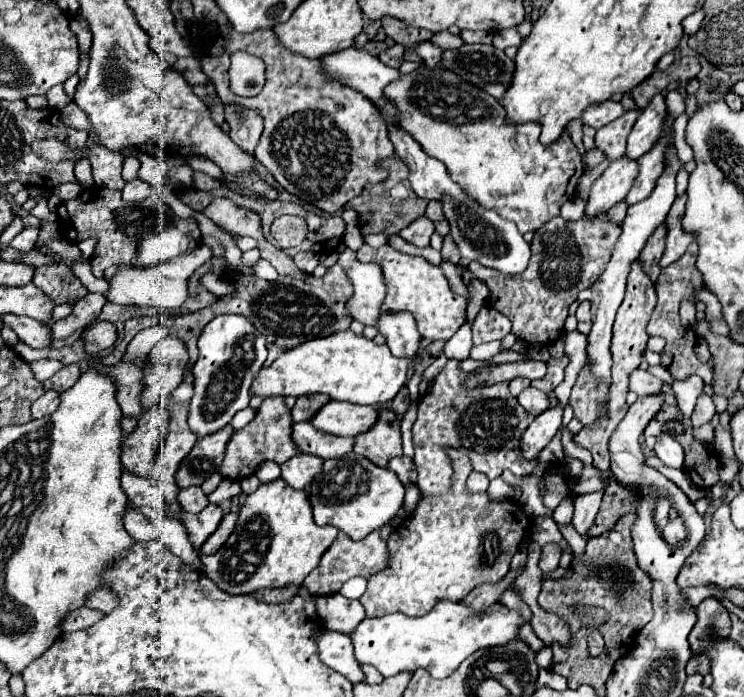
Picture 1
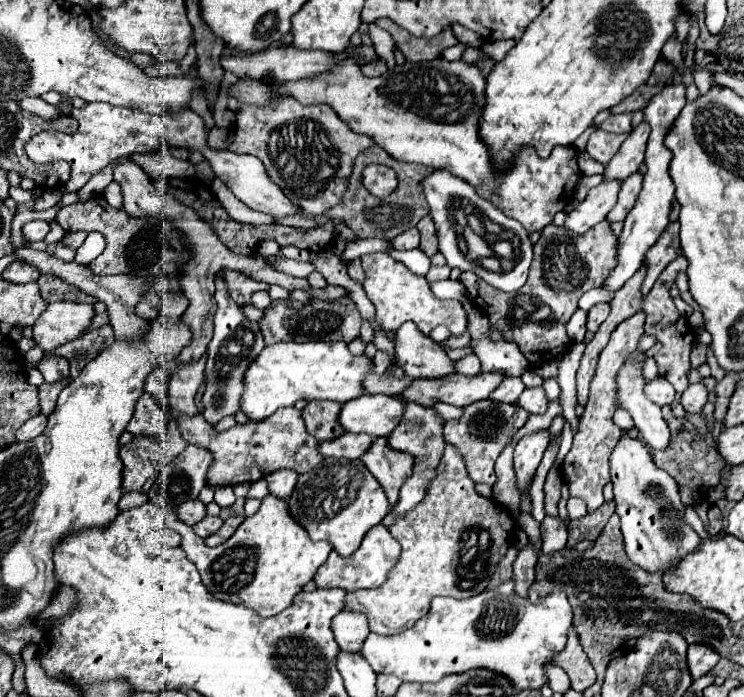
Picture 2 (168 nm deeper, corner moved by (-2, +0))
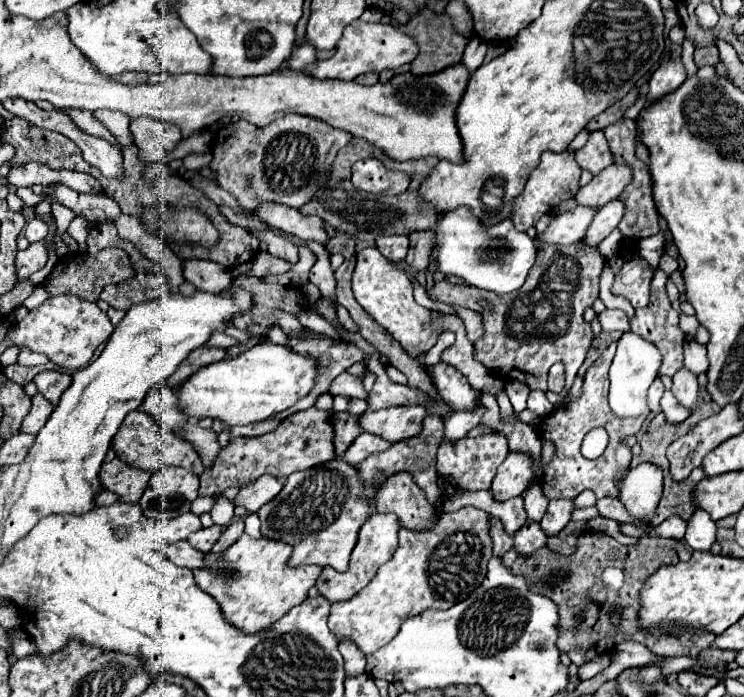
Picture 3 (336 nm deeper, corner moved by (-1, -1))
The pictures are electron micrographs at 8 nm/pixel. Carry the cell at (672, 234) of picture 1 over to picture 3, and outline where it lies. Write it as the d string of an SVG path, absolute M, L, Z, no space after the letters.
M632 259L626 261L620 273L614 279L612 293L626 297L634 309L646 307L648 305L648 291L650 291L650 281L652 281L654 271L644 259Z

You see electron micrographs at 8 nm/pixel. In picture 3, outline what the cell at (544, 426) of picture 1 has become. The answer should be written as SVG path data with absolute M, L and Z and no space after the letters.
M510 453L492 479L490 493L496 501L508 501L526 491L532 479L532 461L522 453Z

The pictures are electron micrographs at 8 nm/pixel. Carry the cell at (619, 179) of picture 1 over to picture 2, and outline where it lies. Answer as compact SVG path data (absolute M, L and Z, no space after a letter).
M603 180L599 186L591 188L587 198L567 214L565 228L569 228L575 234L583 234L591 230L595 224L603 222L609 210L617 204L619 190L621 180Z

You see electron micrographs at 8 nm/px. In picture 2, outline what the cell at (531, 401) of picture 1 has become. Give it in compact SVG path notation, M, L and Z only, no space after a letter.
M525 388L519 396L519 406L525 408L529 414L543 414L547 410L549 400L545 398L543 388Z

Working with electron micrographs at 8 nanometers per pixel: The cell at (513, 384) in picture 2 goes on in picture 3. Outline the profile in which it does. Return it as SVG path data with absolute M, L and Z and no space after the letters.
M484 407L472 415L460 415L460 413L452 413L450 417L444 419L444 437L442 441L456 441L466 437L466 433L474 427L480 425L480 417L484 415Z

